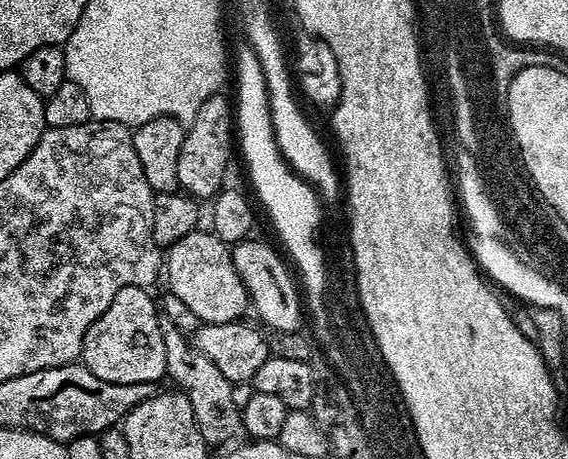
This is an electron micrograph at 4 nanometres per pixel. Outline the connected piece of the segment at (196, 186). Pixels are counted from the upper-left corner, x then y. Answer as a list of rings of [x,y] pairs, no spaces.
[[[218,91],[199,107],[199,111],[188,122],[183,139],[183,147],[179,151],[179,167],[177,168],[178,186],[194,199],[212,199],[221,192],[226,184],[225,172],[229,169],[229,160],[235,153],[235,109]]]

